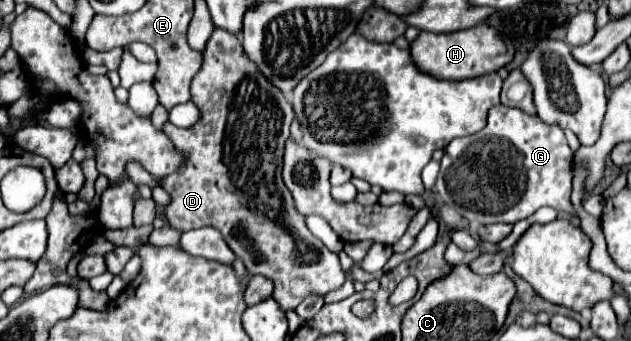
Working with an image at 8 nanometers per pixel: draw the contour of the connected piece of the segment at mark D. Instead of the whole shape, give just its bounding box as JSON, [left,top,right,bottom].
[156,28,346,312]

